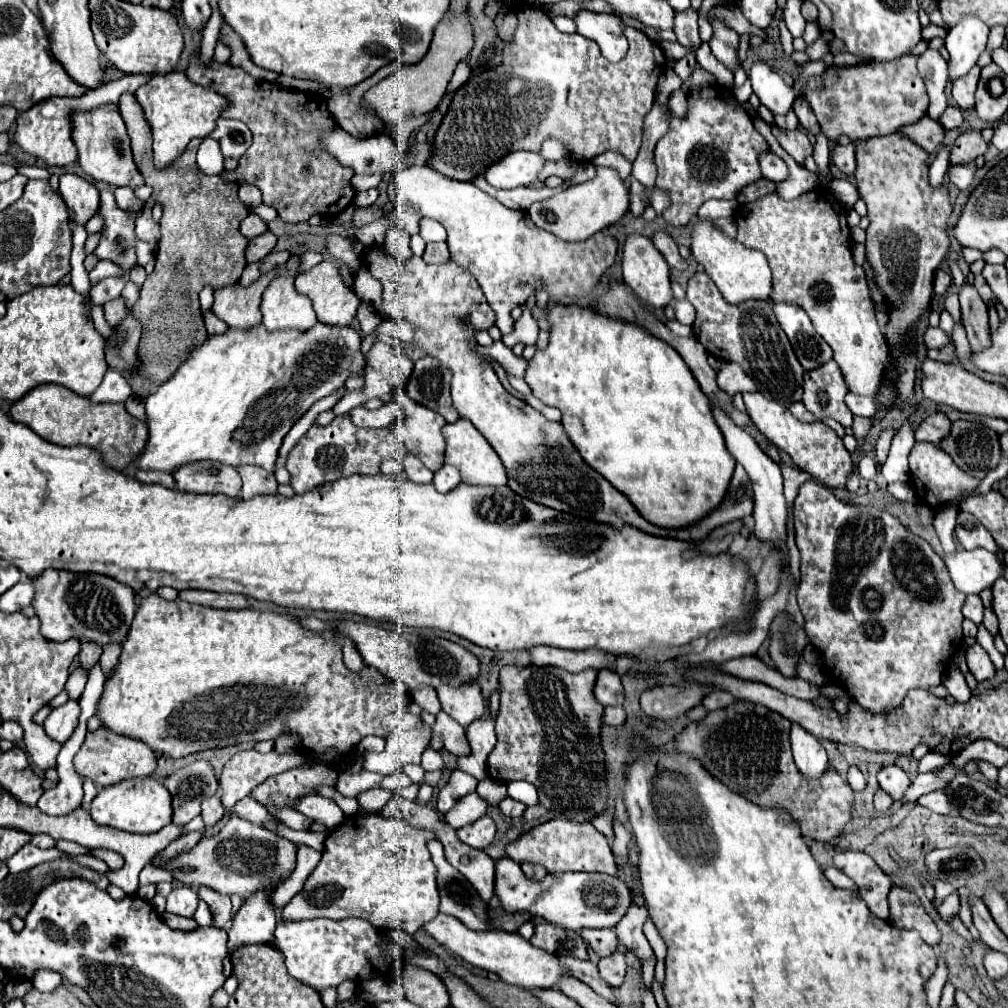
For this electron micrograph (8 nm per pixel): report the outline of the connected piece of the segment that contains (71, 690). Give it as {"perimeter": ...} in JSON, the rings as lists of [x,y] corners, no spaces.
{"perimeter":[[[78,667],[70,677],[68,677],[68,681],[66,681],[66,685],[64,685],[64,691],[68,693],[68,697],[70,699],[80,699],[80,695],[82,695],[82,691],[84,691],[84,685],[86,685],[86,675],[84,675],[84,669],[82,667]]]}

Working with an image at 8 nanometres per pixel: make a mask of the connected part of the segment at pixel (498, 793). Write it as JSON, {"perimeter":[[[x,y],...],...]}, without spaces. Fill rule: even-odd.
{"perimeter":[[[484,779],[478,783],[476,793],[488,803],[488,805],[498,805],[508,793],[506,793],[506,783],[498,783],[492,779]]]}

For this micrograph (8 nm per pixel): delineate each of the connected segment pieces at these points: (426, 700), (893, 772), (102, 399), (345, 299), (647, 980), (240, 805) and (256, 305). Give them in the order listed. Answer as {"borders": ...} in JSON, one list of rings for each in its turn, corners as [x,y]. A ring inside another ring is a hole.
{"borders":[[[[420,687],[418,691],[412,691],[412,699],[424,711],[428,711],[432,715],[440,713],[440,701],[438,701],[438,695],[436,695],[436,691],[432,687]]],[[[888,765],[882,767],[882,771],[878,773],[878,785],[882,791],[886,791],[894,801],[900,801],[900,795],[904,795],[904,791],[908,789],[908,775],[896,767],[896,765]]],[[[106,371],[102,383],[98,385],[98,389],[90,395],[92,403],[124,403],[128,397],[132,395],[132,389],[128,385],[128,381],[116,373],[116,371]]],[[[322,261],[312,271],[296,277],[296,289],[312,299],[314,311],[322,323],[350,325],[356,317],[360,299],[344,283],[340,267],[334,261]]],[[[654,956],[651,959],[644,961],[642,964],[642,978],[646,987],[648,987],[650,991],[652,991],[651,984],[654,979],[654,971],[655,971],[656,963],[657,963],[657,959]]],[[[244,797],[244,799],[240,799],[240,801],[236,803],[236,809],[234,809],[234,811],[236,811],[236,815],[240,815],[240,817],[252,821],[252,823],[264,823],[264,821],[268,821],[268,819],[274,819],[274,817],[270,817],[270,815],[266,813],[264,805],[260,805],[254,797]]],[[[280,267],[272,269],[270,273],[256,279],[252,285],[244,287],[240,283],[232,283],[228,287],[220,287],[214,291],[214,305],[212,313],[222,319],[228,327],[234,329],[252,329],[262,323],[260,315],[260,301],[262,293],[268,287],[268,281],[278,273]]]]}

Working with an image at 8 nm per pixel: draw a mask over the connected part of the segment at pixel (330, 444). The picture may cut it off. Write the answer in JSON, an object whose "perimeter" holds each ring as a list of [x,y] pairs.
{"perimeter":[[[336,415],[336,419],[326,425],[312,425],[308,433],[298,441],[298,445],[290,451],[286,469],[290,471],[290,485],[294,493],[304,495],[312,487],[362,473],[376,475],[380,473],[380,463],[386,459],[404,459],[404,443],[390,429],[360,429],[352,423],[350,415]]]}

